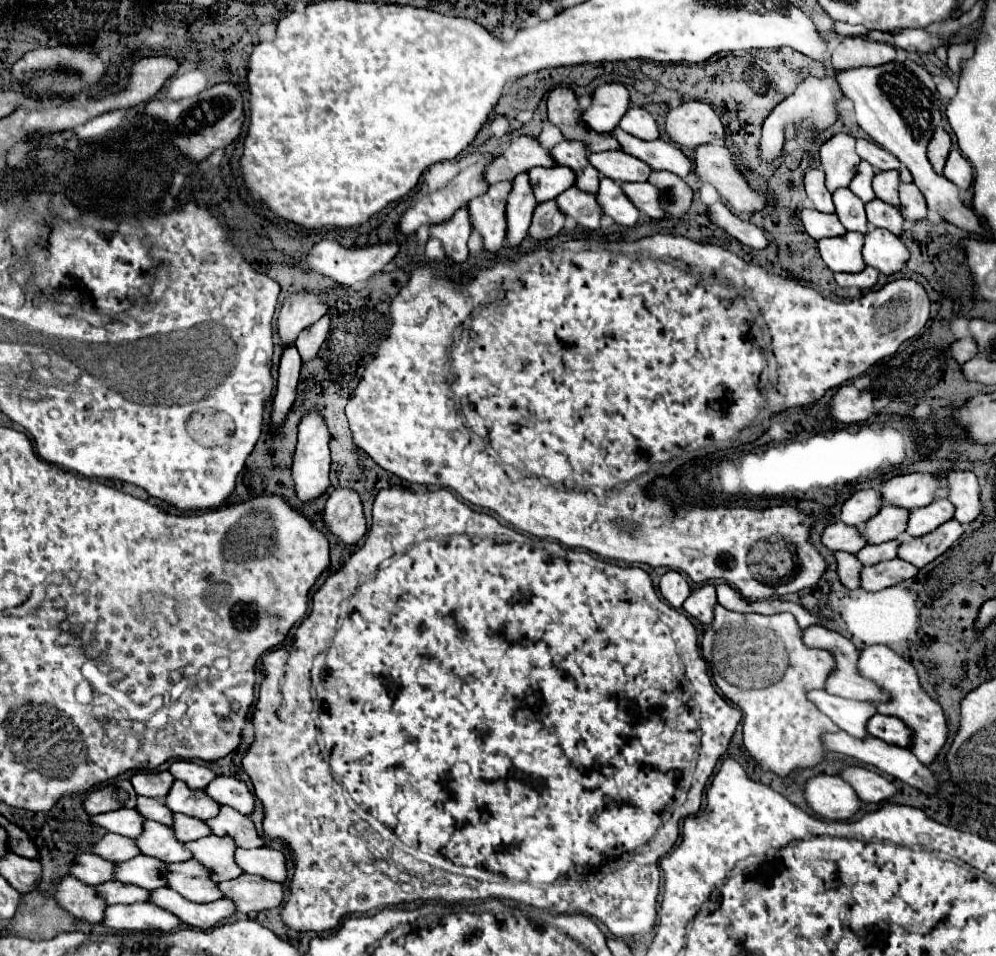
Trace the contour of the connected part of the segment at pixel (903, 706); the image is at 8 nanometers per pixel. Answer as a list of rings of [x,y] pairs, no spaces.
[[[870,645],[860,653],[858,669],[864,677],[874,679],[882,689],[886,689],[890,693],[890,701],[886,705],[876,705],[878,713],[894,715],[894,717],[902,719],[914,733],[914,743],[912,743],[910,751],[924,765],[934,763],[938,753],[942,751],[946,739],[948,739],[948,725],[946,725],[946,717],[944,717],[942,707],[922,689],[914,665],[910,661],[902,659],[898,653],[894,653],[886,645]]]

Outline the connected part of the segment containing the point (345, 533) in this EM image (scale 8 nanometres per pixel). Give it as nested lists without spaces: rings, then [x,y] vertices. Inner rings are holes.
[[[334,489],[326,501],[324,521],[332,535],[352,545],[366,533],[366,517],[360,495],[354,489]]]

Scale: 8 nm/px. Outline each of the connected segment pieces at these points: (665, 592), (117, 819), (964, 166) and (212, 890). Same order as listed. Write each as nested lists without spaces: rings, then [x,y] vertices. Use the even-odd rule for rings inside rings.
[[[668,571],[662,575],[660,579],[660,593],[662,597],[676,609],[682,607],[682,603],[688,599],[688,595],[692,593],[690,583],[678,573],[678,571]]]
[[[118,809],[118,811],[104,813],[104,815],[94,815],[92,821],[96,825],[106,827],[112,833],[136,839],[144,829],[146,819],[138,813],[138,809]]]
[[[952,149],[944,167],[944,175],[946,179],[950,179],[952,183],[956,183],[960,189],[968,189],[974,177],[974,169],[970,165],[970,161],[966,157],[962,157],[962,153],[958,149]]]
[[[196,859],[186,863],[170,863],[166,869],[166,879],[170,889],[194,903],[210,903],[224,897],[218,883],[210,879],[210,871]]]

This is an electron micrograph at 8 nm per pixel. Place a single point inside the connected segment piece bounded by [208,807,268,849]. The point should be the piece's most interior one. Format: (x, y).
(229, 823)

